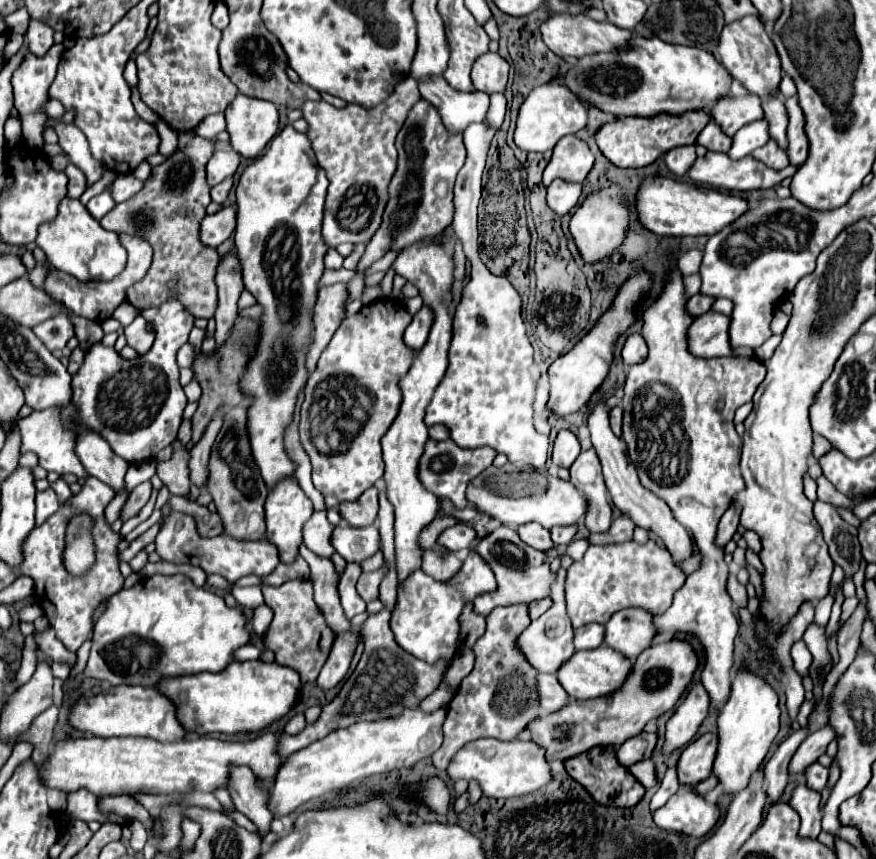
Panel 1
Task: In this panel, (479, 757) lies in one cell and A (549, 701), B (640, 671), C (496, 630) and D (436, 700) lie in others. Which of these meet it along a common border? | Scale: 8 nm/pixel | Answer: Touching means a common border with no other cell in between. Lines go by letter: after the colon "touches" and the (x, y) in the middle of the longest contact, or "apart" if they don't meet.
A: apart
B: touches (540, 748)
C: touches (478, 739)
D: apart

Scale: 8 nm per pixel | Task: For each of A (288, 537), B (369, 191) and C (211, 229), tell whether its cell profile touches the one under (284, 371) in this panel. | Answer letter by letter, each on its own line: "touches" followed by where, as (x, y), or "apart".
A: touches (281, 479)
B: touches (312, 150)
C: touches (235, 218)

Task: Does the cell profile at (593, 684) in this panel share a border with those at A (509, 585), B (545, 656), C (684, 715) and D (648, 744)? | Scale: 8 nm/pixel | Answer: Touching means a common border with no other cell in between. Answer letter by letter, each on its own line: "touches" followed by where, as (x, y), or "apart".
A: apart
B: touches (564, 661)
C: apart
D: apart

